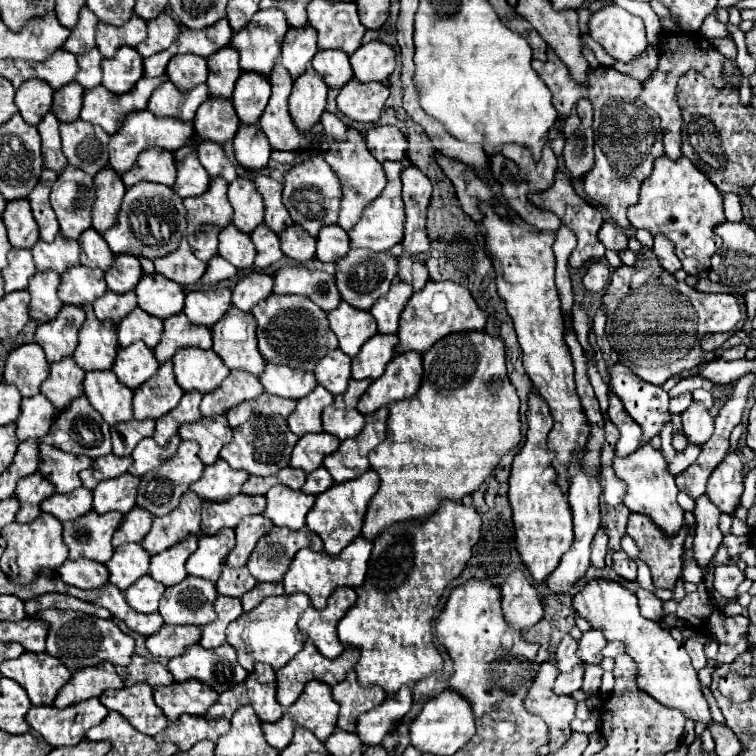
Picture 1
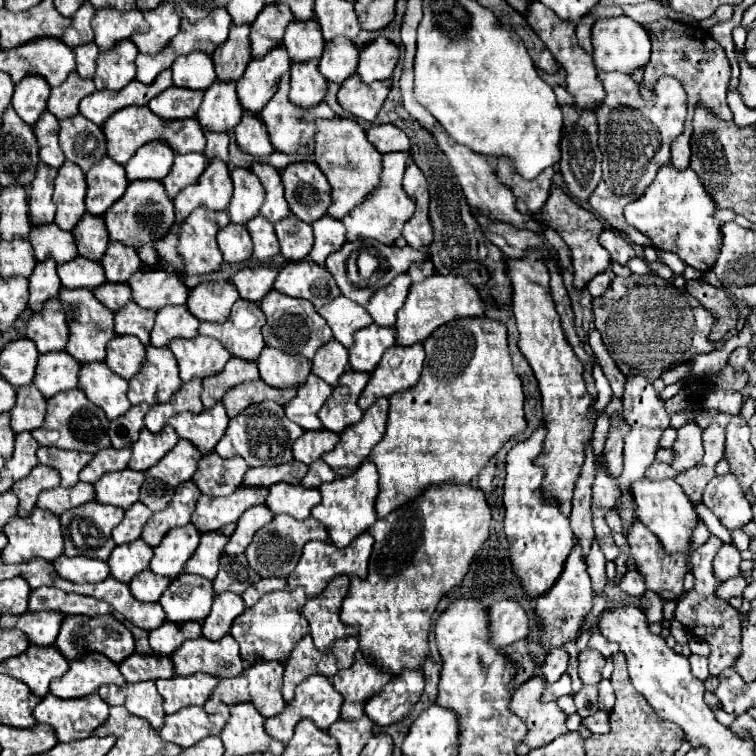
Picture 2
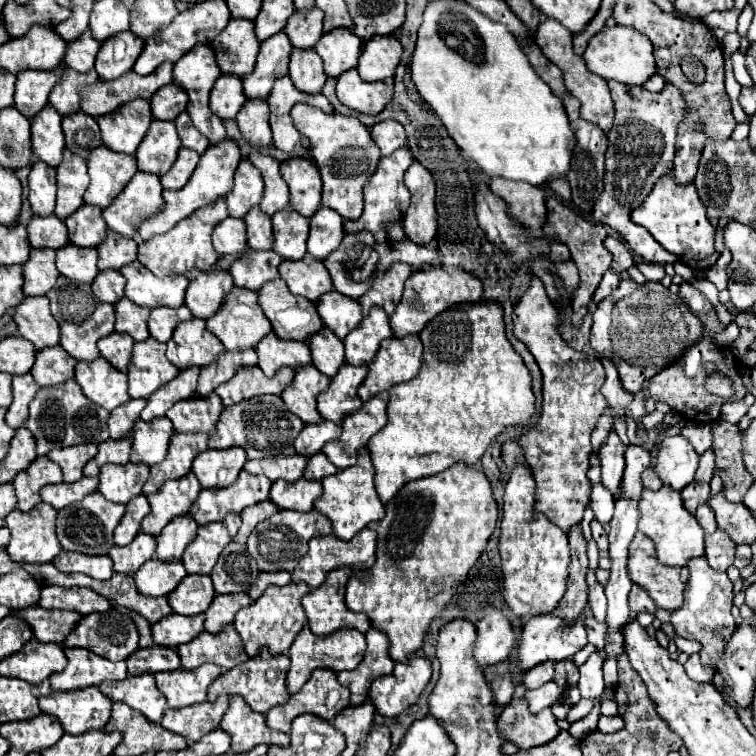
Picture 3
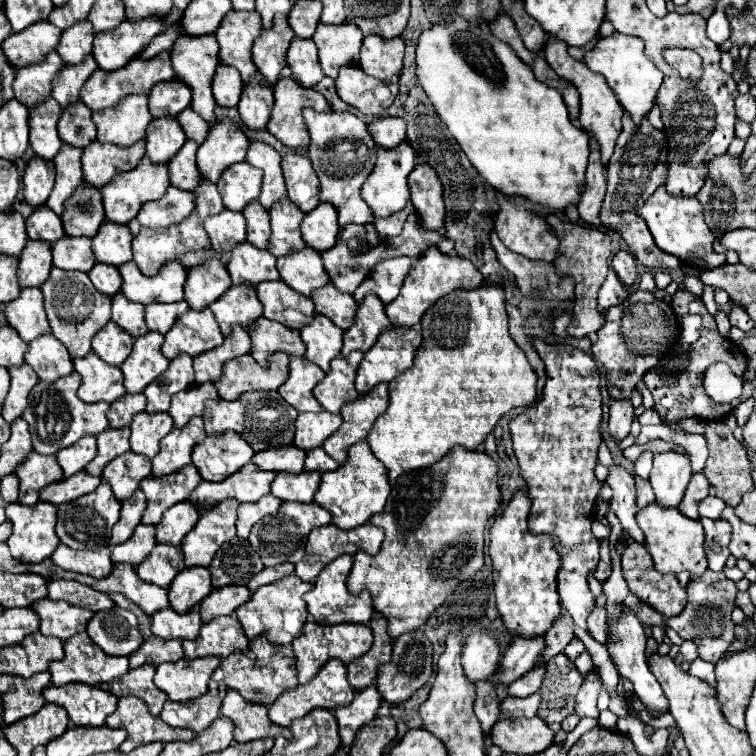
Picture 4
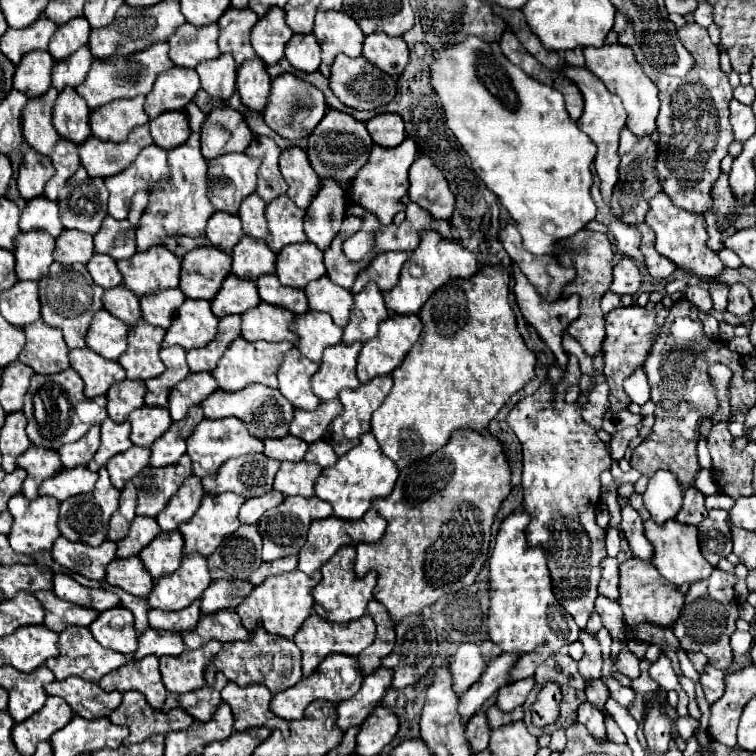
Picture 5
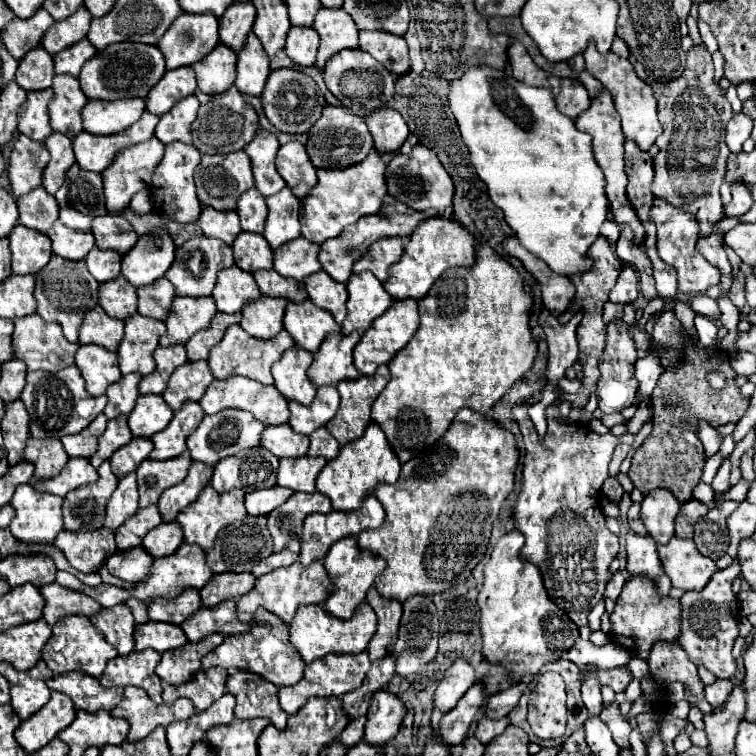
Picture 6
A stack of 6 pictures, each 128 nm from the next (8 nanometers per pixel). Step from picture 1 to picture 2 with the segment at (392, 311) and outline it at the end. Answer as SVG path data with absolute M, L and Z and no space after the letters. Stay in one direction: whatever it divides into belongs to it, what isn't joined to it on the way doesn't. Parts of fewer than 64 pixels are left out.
M404 272L404 274L396 276L396 280L392 280L392 284L388 284L388 288L380 288L380 292L376 292L376 296L372 296L366 310L378 326L394 326L396 312L400 310L400 306L404 306L410 284L412 284L412 280Z

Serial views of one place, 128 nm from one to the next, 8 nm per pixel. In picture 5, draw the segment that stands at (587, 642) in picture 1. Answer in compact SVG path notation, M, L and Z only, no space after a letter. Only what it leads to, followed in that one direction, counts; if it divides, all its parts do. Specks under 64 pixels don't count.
M584 702L578 708L578 722L588 728L588 732L598 740L598 742L608 742L606 738L606 726L604 726L604 716L600 710L596 710L590 702Z

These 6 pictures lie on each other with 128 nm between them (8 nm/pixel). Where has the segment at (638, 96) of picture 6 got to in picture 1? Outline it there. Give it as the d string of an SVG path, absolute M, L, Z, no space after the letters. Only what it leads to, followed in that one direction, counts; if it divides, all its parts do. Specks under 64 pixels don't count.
M606 6L594 12L590 36L618 62L632 62L648 48L642 18L620 6Z

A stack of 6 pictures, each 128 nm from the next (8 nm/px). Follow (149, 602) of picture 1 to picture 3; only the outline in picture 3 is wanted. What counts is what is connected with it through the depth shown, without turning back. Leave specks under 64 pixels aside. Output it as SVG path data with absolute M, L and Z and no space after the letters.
M152 558L142 564L142 568L134 574L134 580L142 594L166 596L180 584L184 576L186 570L182 560L176 560L176 564L160 564L160 560Z

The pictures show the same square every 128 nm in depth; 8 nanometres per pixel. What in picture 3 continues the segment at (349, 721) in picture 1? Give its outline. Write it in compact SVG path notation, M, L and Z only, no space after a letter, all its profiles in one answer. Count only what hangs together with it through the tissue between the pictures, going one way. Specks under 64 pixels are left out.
M370 628L366 632L366 642L368 648L362 662L354 670L338 672L340 684L350 690L352 706L358 706L368 698L368 688L372 680L394 670L394 660L388 656L388 636L384 636L384 632L376 632L376 628Z

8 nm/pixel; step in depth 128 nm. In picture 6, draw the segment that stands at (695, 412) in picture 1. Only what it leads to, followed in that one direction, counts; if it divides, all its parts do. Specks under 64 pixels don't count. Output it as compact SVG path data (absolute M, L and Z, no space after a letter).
M668 490L650 492L640 506L640 518L646 526L646 532L658 544L666 544L674 536L674 518L678 512L680 504Z

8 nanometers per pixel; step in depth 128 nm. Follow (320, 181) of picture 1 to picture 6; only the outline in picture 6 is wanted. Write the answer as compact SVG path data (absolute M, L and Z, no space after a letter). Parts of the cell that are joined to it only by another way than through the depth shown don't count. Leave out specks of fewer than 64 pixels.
M300 142L280 146L276 154L276 170L298 198L308 196L308 192L316 186L316 168L312 168L306 148Z

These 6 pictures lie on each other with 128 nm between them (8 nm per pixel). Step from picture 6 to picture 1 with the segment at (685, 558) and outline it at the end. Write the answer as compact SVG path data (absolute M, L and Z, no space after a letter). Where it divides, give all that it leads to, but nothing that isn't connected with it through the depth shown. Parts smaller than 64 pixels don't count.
M650 444L640 446L628 458L614 458L616 478L620 478L628 488L624 496L624 504L630 508L630 512L646 514L668 538L672 538L684 526L684 510L676 500L678 486L674 482L674 476L668 474L664 466L666 466L664 456L658 450L654 450Z

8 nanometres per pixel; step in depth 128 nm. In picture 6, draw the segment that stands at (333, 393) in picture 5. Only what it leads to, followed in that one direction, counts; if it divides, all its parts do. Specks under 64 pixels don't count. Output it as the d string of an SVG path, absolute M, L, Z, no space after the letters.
M336 332L332 336L324 338L324 344L320 344L318 352L314 354L312 366L308 368L308 378L316 386L332 384L336 386L342 380L354 380L358 378L358 370L352 362L352 350L358 344L360 334L342 334Z

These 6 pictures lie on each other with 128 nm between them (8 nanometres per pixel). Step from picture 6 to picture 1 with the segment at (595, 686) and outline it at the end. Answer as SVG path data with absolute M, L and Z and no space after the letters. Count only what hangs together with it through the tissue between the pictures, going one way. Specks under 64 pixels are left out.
M600 528L592 540L592 556L590 556L590 562L594 568L604 568L604 558L606 558L606 552L608 552L608 536L604 532L604 528Z

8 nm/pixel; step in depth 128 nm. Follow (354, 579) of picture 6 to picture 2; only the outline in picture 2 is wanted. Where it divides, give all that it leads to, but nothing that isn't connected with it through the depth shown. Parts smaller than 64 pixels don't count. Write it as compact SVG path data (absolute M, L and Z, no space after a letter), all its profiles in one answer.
M336 576L330 580L328 590L316 598L308 598L308 602L302 606L302 614L310 624L310 636L320 650L332 646L338 638L356 636L356 628L348 628L340 620L340 606L348 594L348 586L348 576Z

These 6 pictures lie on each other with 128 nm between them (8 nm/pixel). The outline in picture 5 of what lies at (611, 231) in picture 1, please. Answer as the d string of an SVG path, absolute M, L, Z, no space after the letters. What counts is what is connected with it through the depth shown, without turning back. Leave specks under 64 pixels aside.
M622 258L614 266L614 282L610 290L618 296L624 296L624 294L634 296L638 288L640 288L640 272L636 262L632 258Z

